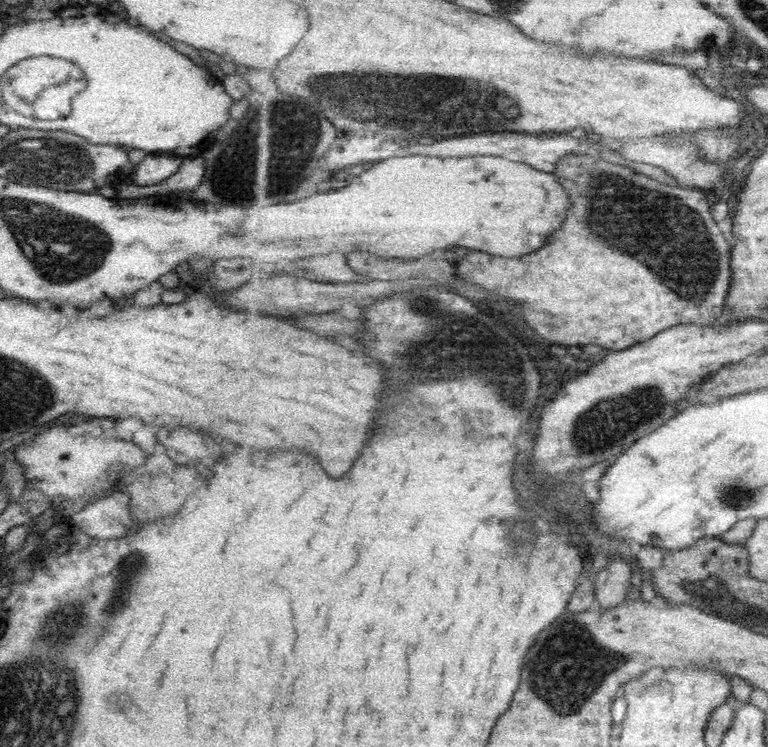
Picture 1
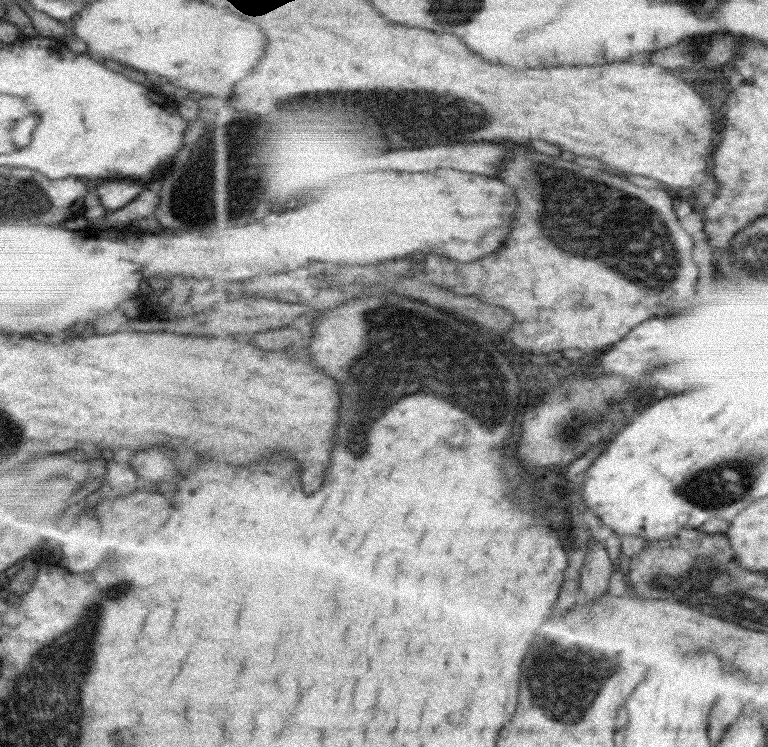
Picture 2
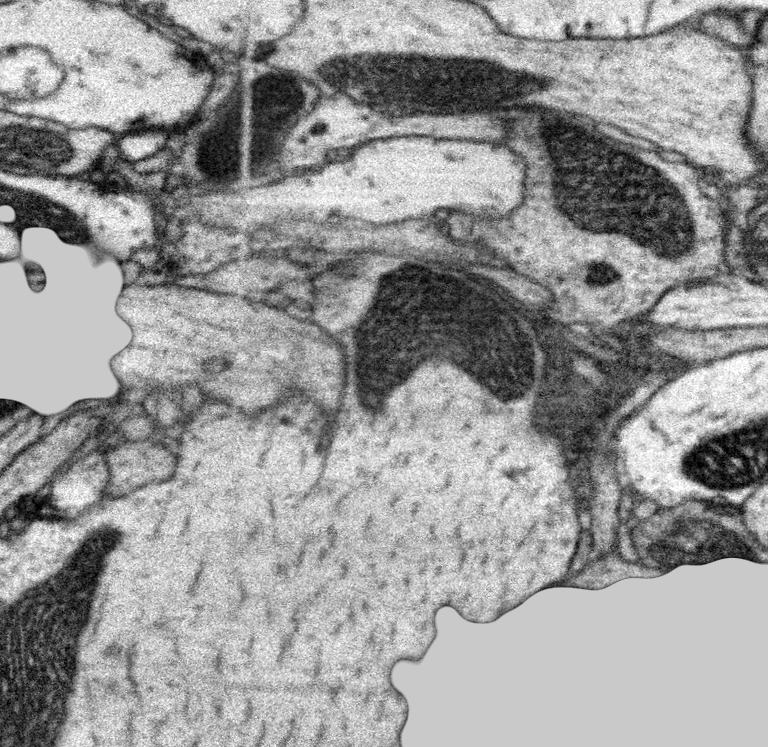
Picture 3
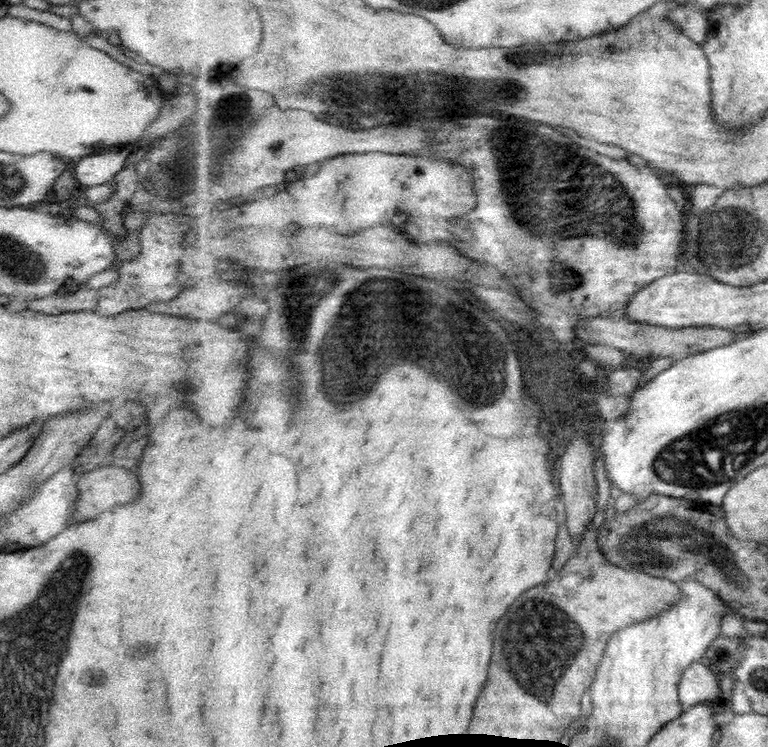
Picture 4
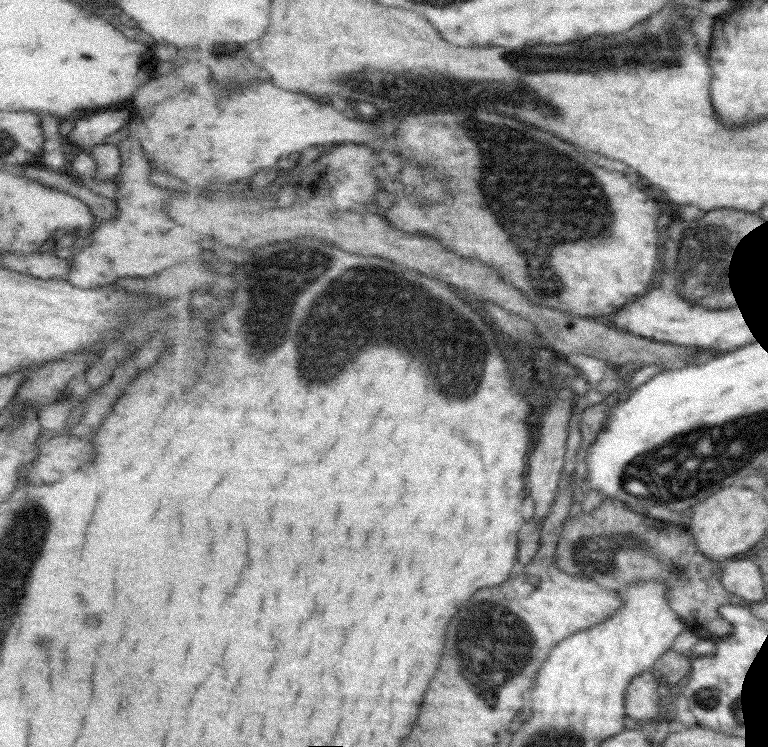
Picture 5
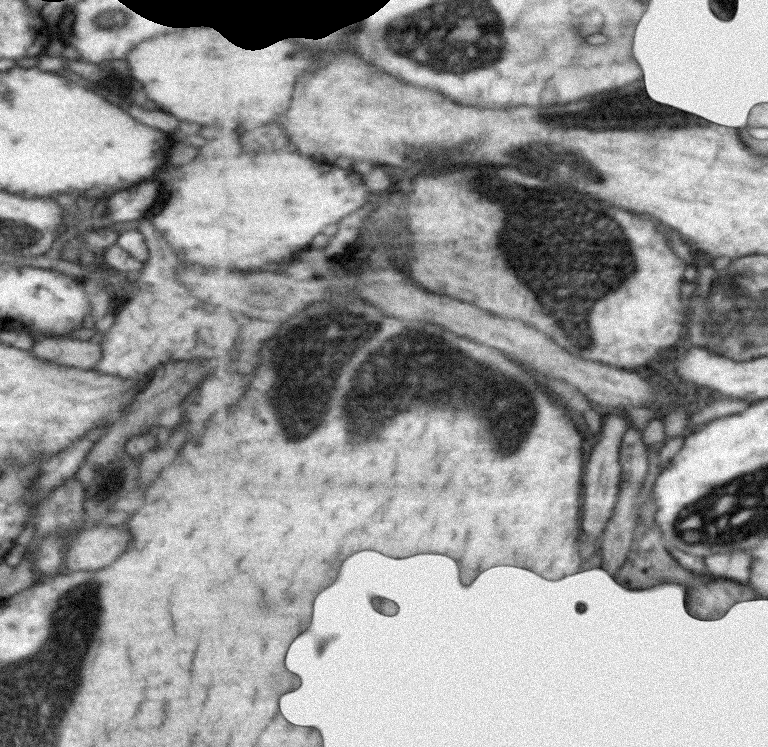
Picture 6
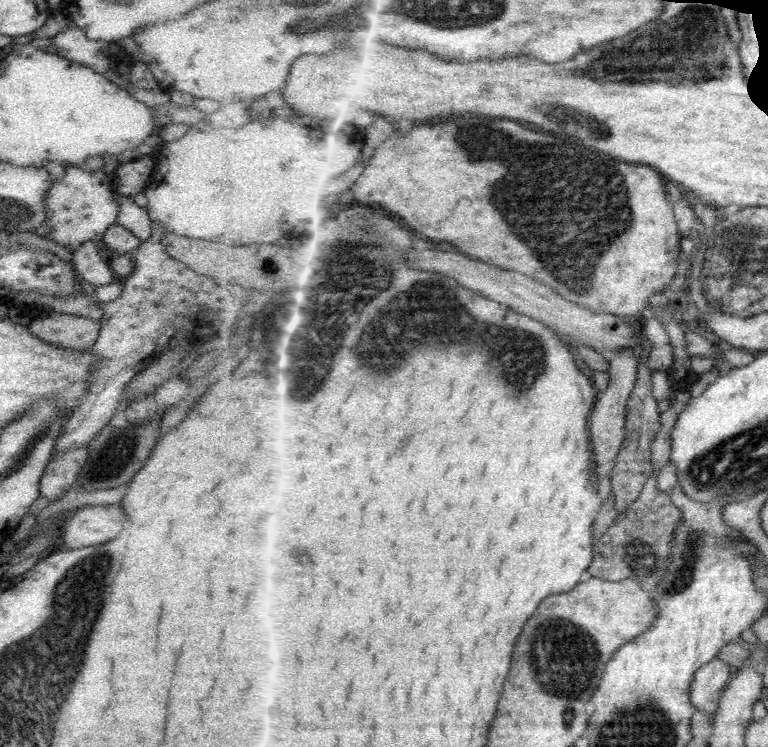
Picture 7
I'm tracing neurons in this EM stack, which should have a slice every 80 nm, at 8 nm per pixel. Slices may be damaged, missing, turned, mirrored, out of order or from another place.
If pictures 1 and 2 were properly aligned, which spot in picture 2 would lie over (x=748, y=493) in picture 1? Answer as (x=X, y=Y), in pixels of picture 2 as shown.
(x=725, y=487)

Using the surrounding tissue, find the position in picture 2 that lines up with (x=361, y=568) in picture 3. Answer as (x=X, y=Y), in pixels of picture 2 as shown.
(x=365, y=607)

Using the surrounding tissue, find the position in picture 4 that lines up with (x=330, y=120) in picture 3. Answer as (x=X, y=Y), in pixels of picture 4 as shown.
(x=286, y=138)

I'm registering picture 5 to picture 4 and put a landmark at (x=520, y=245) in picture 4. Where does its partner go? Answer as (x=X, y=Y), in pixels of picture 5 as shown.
(x=505, y=247)

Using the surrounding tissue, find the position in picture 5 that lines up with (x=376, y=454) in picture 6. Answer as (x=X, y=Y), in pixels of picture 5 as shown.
(x=332, y=384)

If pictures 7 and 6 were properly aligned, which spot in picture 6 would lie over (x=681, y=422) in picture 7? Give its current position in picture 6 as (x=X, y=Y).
(x=674, y=469)

